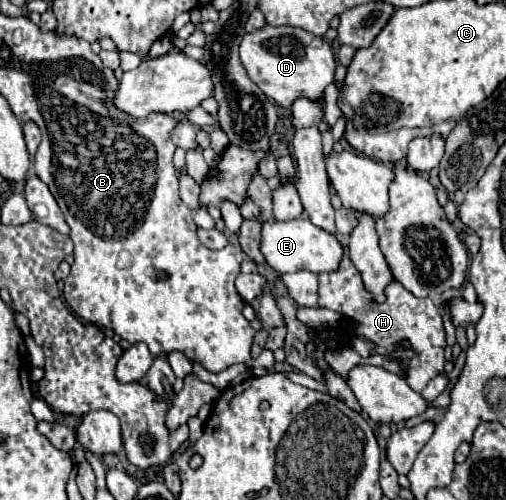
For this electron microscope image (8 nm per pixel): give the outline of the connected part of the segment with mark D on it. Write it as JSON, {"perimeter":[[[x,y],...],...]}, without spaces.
{"perimeter":[[[264,26],[260,32],[246,34],[240,44],[240,60],[252,82],[256,82],[258,88],[282,108],[292,108],[298,98],[324,102],[326,86],[336,80],[336,58],[330,42],[312,36],[302,28]]]}

